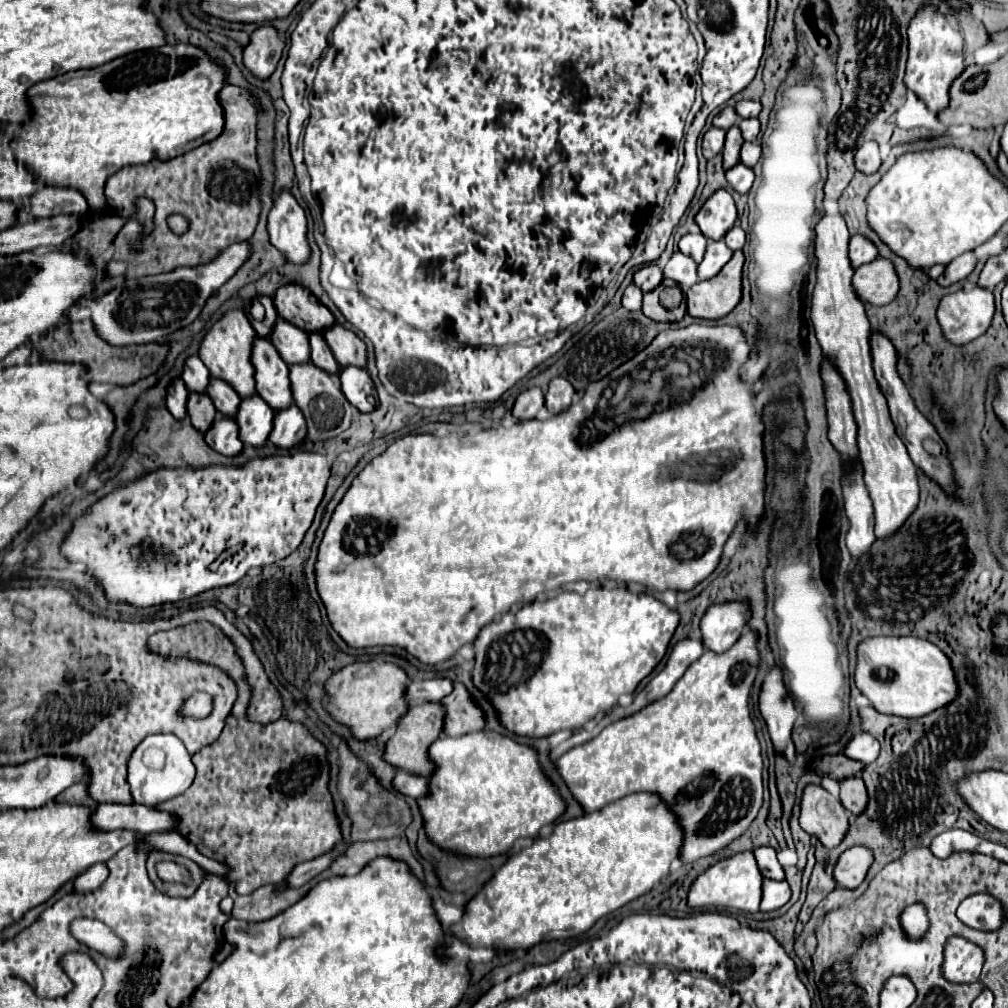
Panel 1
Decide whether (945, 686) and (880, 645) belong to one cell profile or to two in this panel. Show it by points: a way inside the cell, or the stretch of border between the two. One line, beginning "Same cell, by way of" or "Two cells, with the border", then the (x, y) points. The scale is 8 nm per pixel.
Same cell, by way of (912, 661)

